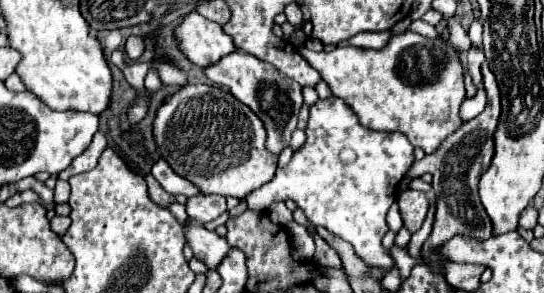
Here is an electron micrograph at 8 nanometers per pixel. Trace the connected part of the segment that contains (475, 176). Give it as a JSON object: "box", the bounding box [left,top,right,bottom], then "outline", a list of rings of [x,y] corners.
{"box":[404,64,501,272],"outline":[[[482,64],[482,76],[484,76],[484,90],[488,94],[488,104],[480,116],[466,122],[462,128],[458,128],[440,148],[430,156],[424,156],[422,160],[414,160],[412,170],[404,174],[404,178],[422,176],[424,172],[430,172],[434,176],[434,192],[436,192],[436,220],[432,234],[428,236],[422,256],[434,260],[430,266],[438,272],[442,268],[438,266],[438,260],[442,260],[438,254],[434,254],[434,248],[442,246],[446,240],[450,240],[454,234],[468,234],[478,240],[486,240],[492,236],[492,220],[486,214],[480,198],[478,198],[478,180],[488,170],[488,164],[494,156],[494,132],[501,115],[501,94],[496,84],[496,76],[488,68],[488,64]]]}

